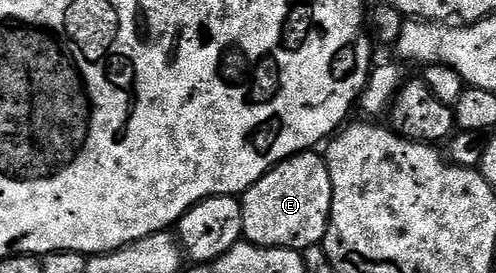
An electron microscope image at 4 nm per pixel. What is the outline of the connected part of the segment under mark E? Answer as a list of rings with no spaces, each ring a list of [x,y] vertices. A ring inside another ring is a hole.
[[[315,150],[301,151],[299,155],[291,155],[288,159],[283,159],[278,166],[271,167],[257,183],[250,185],[248,190],[243,192],[240,208],[243,238],[249,243],[259,247],[284,247],[287,251],[301,253],[308,247],[321,246],[326,237],[332,208],[330,173],[327,165],[324,164],[323,154]]]

